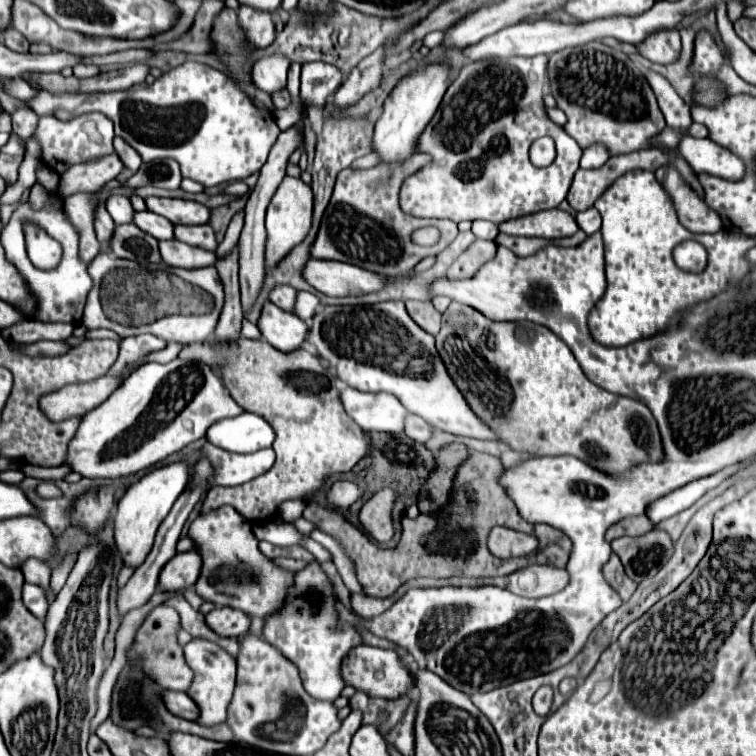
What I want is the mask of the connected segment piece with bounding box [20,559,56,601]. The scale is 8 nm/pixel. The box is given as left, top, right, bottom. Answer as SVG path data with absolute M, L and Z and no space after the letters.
M26 559L26 563L20 565L20 571L24 573L24 579L28 583L42 585L46 589L48 601L54 601L56 595L50 591L50 567L44 561L40 561L40 559Z

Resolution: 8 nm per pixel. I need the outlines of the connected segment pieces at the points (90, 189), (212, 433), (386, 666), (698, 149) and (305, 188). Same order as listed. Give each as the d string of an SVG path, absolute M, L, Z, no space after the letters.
M116 153L106 155L106 157L98 157L94 161L72 165L64 173L64 177L60 179L58 193L62 197L74 195L74 193L94 193L102 185L114 181L120 175L122 167L124 165Z
M240 413L234 419L214 423L208 429L206 439L208 443L232 453L254 453L272 445L274 431L262 417L254 413Z
M356 645L346 653L342 659L342 679L346 685L352 685L354 689L360 689L372 697L384 697L384 699L396 699L412 687L412 675L406 665L400 663L398 655L392 649L378 649L368 645Z
M684 137L678 145L678 151L696 173L710 173L732 181L738 181L744 175L742 161L728 149L714 145L710 139Z
M286 175L266 211L266 231L268 231L266 267L274 267L294 245L298 245L310 231L310 223L312 223L312 189L302 179Z

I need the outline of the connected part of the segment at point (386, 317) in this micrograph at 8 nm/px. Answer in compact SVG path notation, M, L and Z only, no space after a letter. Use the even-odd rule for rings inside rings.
M402 301L366 307L326 305L312 317L306 341L316 347L320 359L336 369L336 377L346 385L358 391L392 393L410 413L452 435L496 441L494 433L470 411L462 393L450 381L434 347L434 337L410 319Z

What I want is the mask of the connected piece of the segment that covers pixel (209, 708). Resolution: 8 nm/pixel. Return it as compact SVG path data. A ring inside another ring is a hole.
M192 639L184 647L184 659L194 673L192 685L188 687L186 695L200 709L196 723L208 725L208 727L224 723L228 717L228 705L232 701L232 693L234 693L234 685L236 685L236 661L226 651L222 651L218 645L214 645L212 641L200 641L200 639Z

